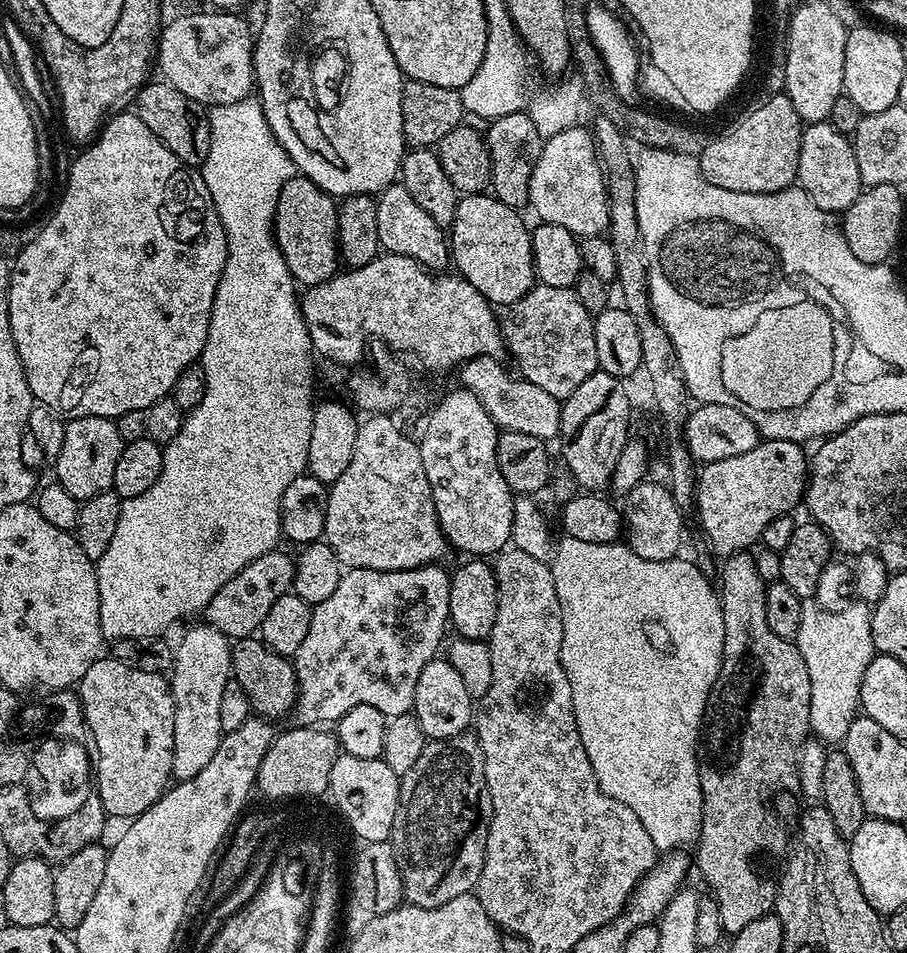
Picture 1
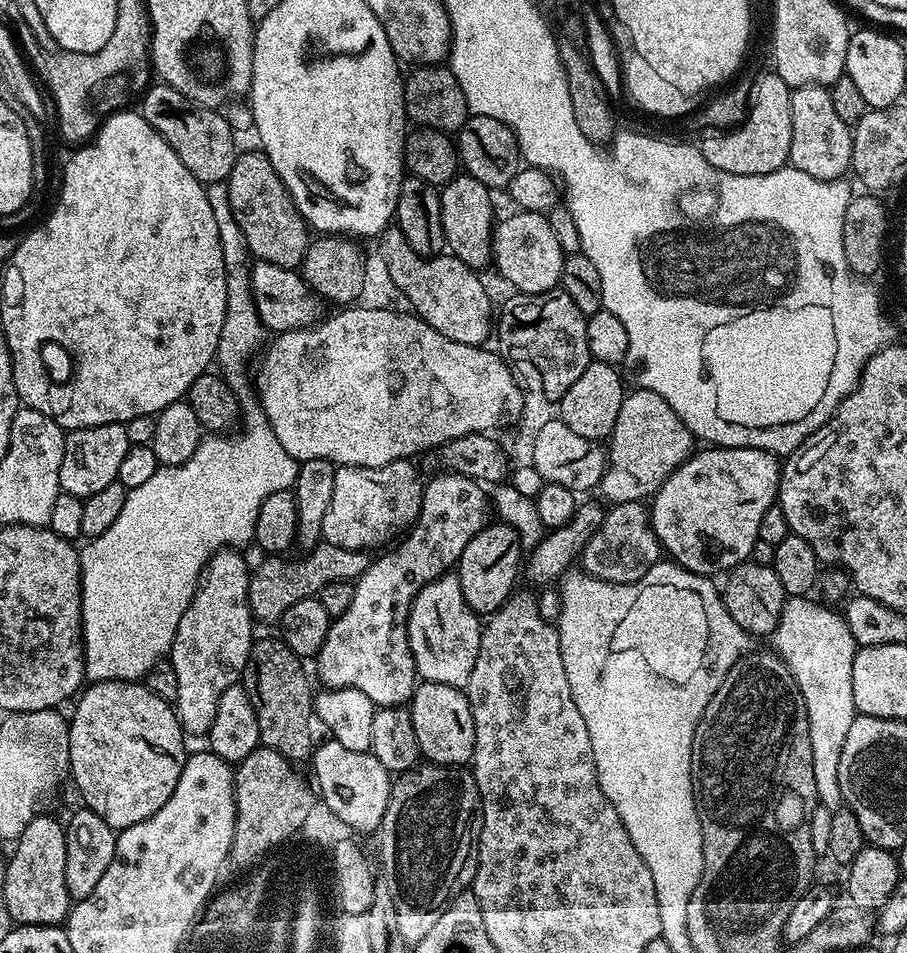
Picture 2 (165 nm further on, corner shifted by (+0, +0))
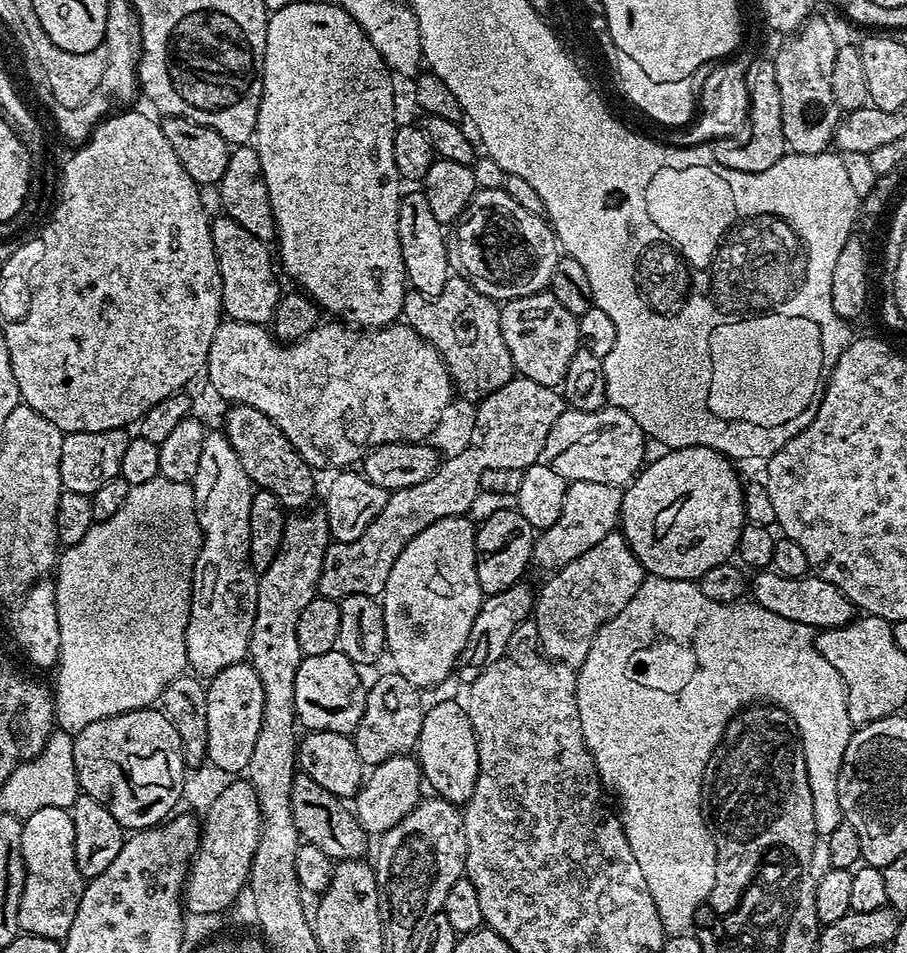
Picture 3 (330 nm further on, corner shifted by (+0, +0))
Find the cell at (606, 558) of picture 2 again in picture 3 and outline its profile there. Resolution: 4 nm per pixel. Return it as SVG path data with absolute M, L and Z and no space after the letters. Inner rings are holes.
M620 530L606 534L598 546L590 546L590 550L578 554L574 562L557 568L547 577L544 589L534 600L536 636L544 647L543 655L549 661L579 669L580 664L586 662L586 654L590 654L592 639L600 627L638 594L645 578L643 566Z

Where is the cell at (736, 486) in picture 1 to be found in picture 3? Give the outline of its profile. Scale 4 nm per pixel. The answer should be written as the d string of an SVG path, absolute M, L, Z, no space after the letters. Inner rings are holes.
M706 446L673 448L665 451L663 454L665 456L658 457L653 464L652 461L645 463L644 467L637 472L636 479L623 489L624 497L622 498L619 527L622 529L624 537L628 540L630 550L634 550L638 562L643 566L648 576L657 576L667 580L690 580L696 582L699 581L702 574L706 574L706 570L714 570L714 566L729 563L733 559L738 546L738 538L742 534L746 523L744 518L745 485L743 483L740 484L740 476L736 473L737 465L729 460L727 456L721 454L721 452L715 452Z

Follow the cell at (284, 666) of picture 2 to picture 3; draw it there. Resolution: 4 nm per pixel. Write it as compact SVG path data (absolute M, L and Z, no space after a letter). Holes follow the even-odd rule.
M297 771L291 784L290 804L295 828L305 843L317 846L318 850L336 862L363 859L366 856L370 836L355 811L349 805L347 807L341 797L314 782L305 771Z

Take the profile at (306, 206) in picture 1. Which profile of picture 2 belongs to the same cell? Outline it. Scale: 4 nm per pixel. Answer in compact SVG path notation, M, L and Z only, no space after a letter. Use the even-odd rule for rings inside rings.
M241 151L237 155L226 181L234 222L238 222L238 230L242 230L248 251L256 260L265 260L283 268L299 269L310 243L308 223L301 218L268 157L263 151L255 151Z

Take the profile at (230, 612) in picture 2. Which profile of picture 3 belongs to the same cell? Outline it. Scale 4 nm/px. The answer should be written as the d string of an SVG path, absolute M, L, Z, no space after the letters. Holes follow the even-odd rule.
M209 431L202 442L202 458L198 474L190 482L196 507L196 521L200 523L200 553L192 571L192 605L186 626L186 654L188 668L201 678L216 676L226 666L241 663L248 655L250 634L254 630L254 614L258 610L258 573L248 558L250 550L250 502L254 485L242 470L234 446L230 446L223 431Z

